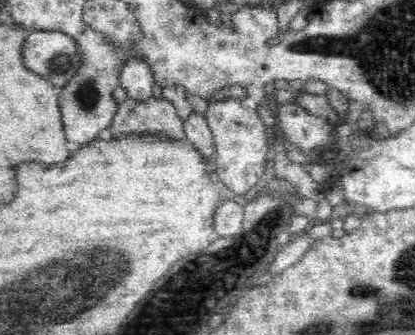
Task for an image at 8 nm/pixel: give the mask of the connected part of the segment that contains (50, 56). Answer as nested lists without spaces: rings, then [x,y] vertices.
[[[30,31],[25,37],[27,69],[50,81],[60,90],[81,69],[83,59],[75,39],[58,31]]]

